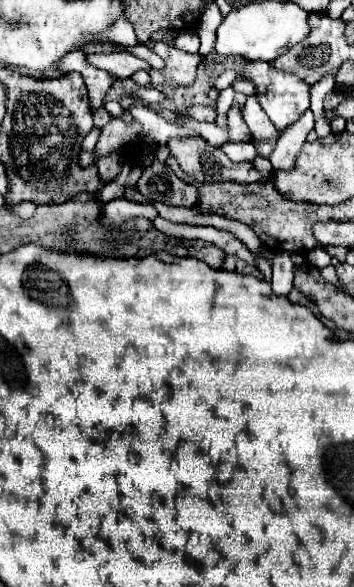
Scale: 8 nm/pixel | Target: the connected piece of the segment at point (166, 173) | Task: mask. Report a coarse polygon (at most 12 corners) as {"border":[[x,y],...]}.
{"border":[[167,163],[143,171],[137,189],[165,205],[195,207],[199,191]]}

